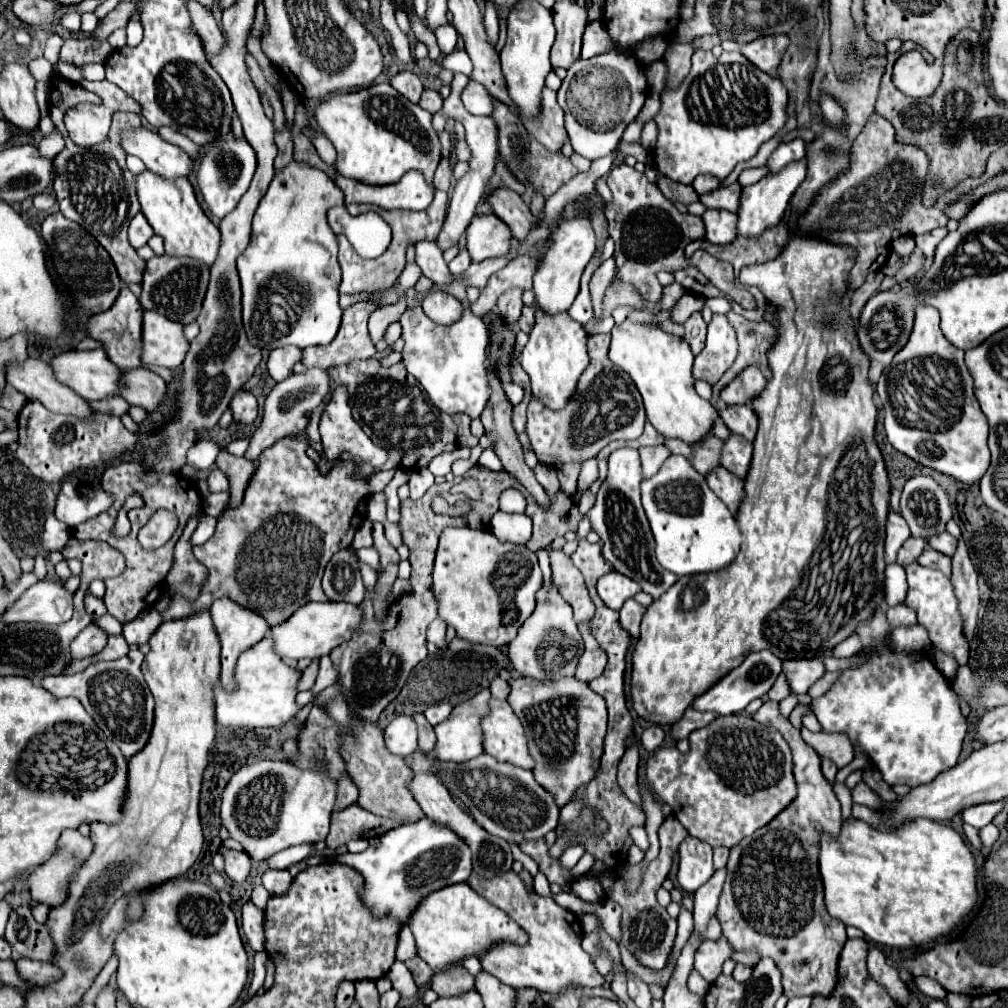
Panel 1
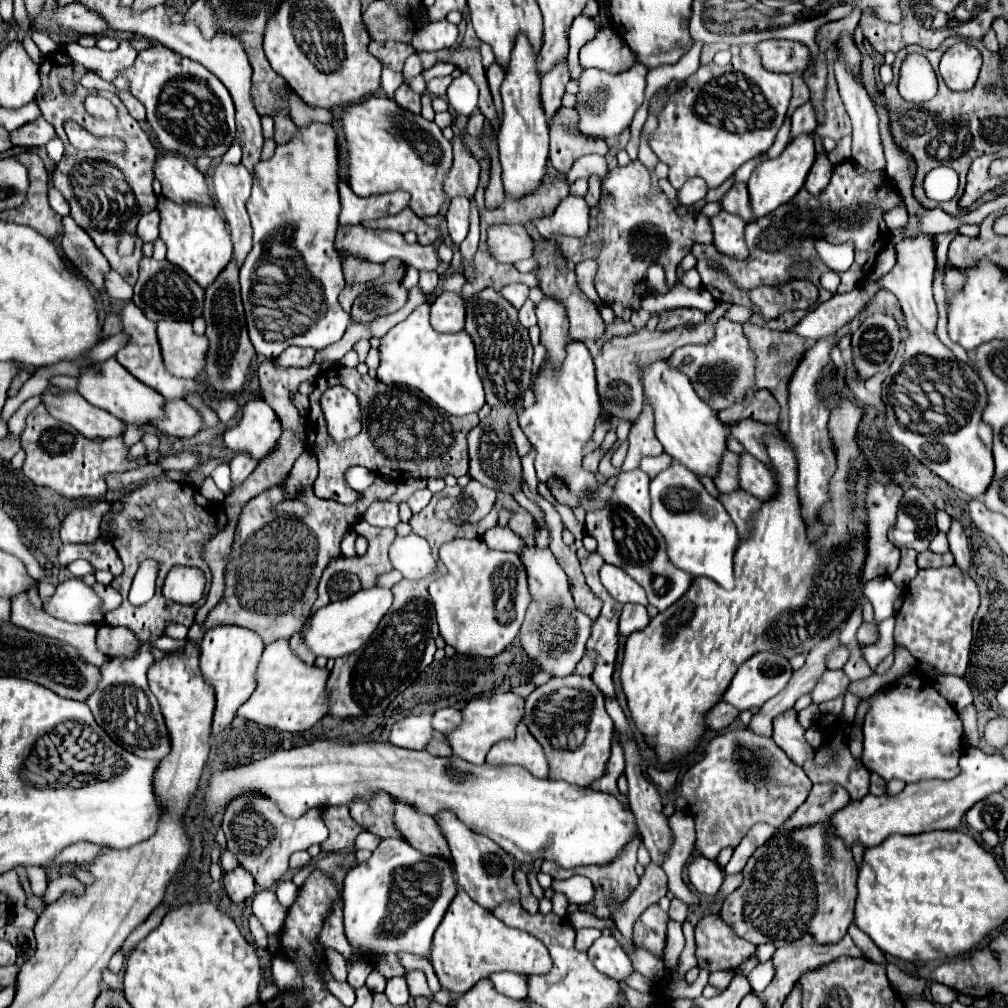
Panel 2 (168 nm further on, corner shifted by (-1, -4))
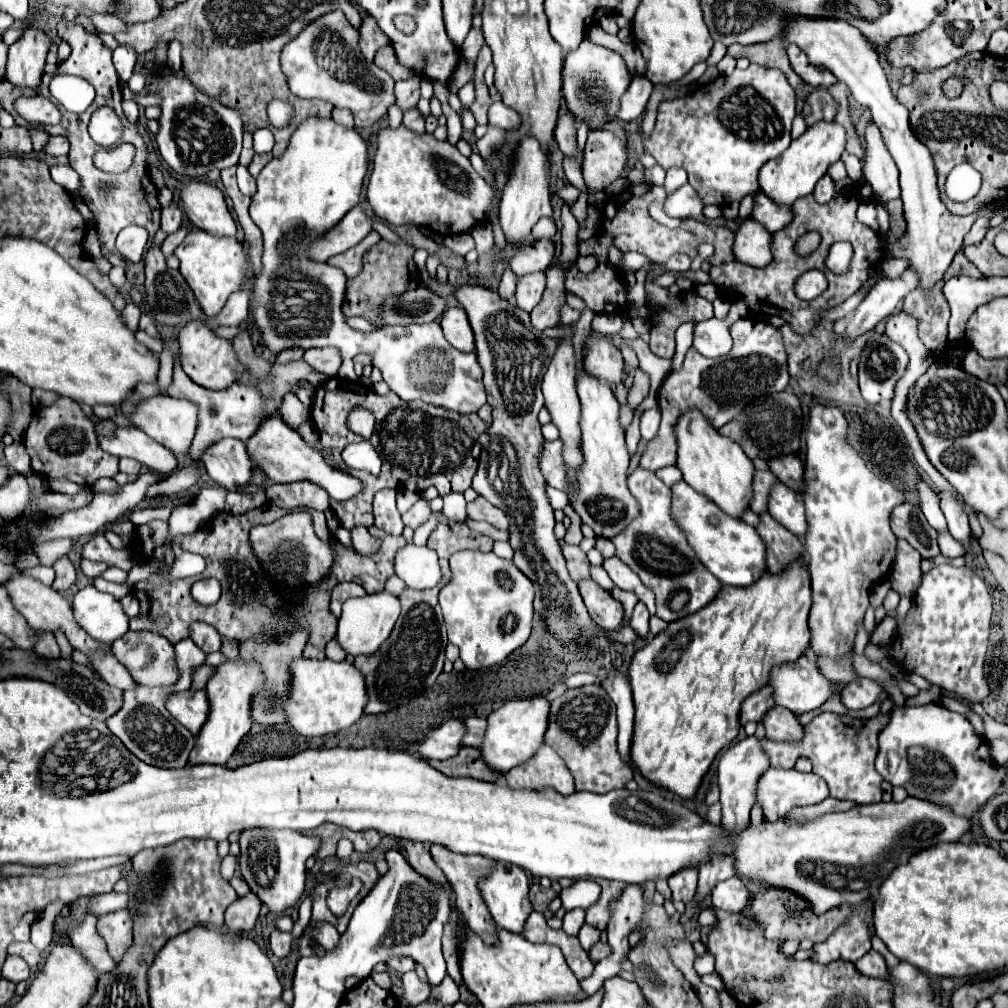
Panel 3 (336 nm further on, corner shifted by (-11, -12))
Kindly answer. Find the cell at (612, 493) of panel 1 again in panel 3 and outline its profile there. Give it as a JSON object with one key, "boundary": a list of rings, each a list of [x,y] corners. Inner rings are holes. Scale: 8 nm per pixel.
{"boundary":[[[637,466],[629,474],[629,490],[641,504],[641,514],[627,526],[625,532],[615,536],[613,544],[617,546],[617,558],[621,558],[633,572],[637,572],[641,582],[655,592],[657,616],[665,622],[675,622],[699,612],[717,598],[723,584],[699,562],[697,554],[685,538],[685,532],[673,520],[671,488],[665,486],[655,476],[655,472]]]}

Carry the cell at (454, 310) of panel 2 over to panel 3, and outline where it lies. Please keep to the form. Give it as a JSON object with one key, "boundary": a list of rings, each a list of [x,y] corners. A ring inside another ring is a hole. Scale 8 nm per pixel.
{"boundary":[[[447,308],[447,312],[441,316],[441,328],[451,346],[455,346],[461,352],[473,352],[475,342],[473,342],[473,330],[469,326],[467,314],[463,308]]]}

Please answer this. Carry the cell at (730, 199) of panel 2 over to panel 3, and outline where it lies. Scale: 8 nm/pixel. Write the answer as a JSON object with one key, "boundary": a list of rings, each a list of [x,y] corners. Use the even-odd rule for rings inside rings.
{"boundary":[[[759,192],[755,196],[755,208],[753,208],[753,220],[761,222],[769,232],[777,232],[779,228],[785,228],[791,222],[791,206],[775,204],[767,194]]]}

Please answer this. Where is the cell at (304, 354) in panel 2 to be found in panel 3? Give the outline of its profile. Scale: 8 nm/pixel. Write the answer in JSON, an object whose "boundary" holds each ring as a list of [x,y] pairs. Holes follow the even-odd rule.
{"boundary":[[[311,348],[305,352],[303,360],[325,376],[337,376],[341,366],[341,354],[337,348]]]}

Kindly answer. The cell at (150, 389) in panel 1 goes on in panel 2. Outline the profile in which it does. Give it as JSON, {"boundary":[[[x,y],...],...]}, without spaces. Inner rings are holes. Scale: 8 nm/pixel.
{"boundary":[[[165,400],[163,404],[163,418],[153,420],[155,428],[177,436],[177,438],[189,438],[195,436],[201,428],[201,416],[195,408],[191,408],[185,400]]]}

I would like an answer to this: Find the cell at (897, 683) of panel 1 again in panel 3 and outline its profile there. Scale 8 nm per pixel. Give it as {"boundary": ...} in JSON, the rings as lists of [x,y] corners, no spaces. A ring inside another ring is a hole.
{"boundary":[[[925,704],[917,708],[905,708],[905,706],[895,708],[891,712],[889,724],[879,734],[879,758],[875,760],[875,768],[887,782],[905,788],[909,796],[939,806],[947,806],[953,810],[953,814],[963,818],[973,818],[975,812],[979,812],[983,804],[987,804],[987,800],[999,792],[1001,784],[1007,778],[1007,766],[997,764],[991,758],[989,748],[983,746],[983,738],[977,736],[971,722],[965,716],[949,712],[939,704]]]}

